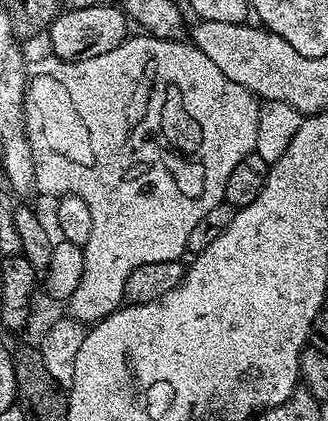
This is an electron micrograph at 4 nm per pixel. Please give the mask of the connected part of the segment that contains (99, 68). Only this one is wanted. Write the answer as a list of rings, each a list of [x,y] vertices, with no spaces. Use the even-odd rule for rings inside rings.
[[[140,33],[137,36],[137,39],[125,38],[124,42],[110,49],[110,53],[102,53],[98,57],[40,59],[33,67],[31,64],[30,74],[23,88],[24,129],[34,161],[35,190],[40,190],[44,195],[52,195],[51,197],[77,195],[82,201],[86,201],[86,205],[90,205],[90,217],[94,217],[94,229],[90,233],[90,241],[83,246],[84,268],[80,274],[80,280],[76,282],[76,288],[72,291],[72,296],[66,301],[67,314],[84,325],[92,325],[104,319],[125,302],[126,277],[130,277],[130,273],[138,265],[180,259],[187,252],[187,237],[193,232],[194,225],[202,222],[210,209],[222,203],[226,177],[230,177],[234,165],[238,165],[242,157],[253,154],[256,149],[260,107],[257,96],[242,85],[226,78],[222,69],[218,69],[218,65],[214,65],[214,61],[210,61],[210,57],[206,57],[204,52],[192,46],[191,42],[154,39],[147,33]]]

